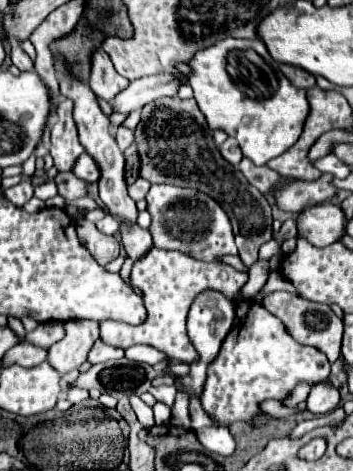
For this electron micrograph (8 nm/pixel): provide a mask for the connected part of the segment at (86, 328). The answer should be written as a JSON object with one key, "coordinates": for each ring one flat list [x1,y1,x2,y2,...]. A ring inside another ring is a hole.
{"coordinates":[[73,320,71,326,65,326,67,334,63,340,55,342,47,350,47,362,59,372,79,368,87,360,87,352,93,342,99,338,99,322,95,320]]}

